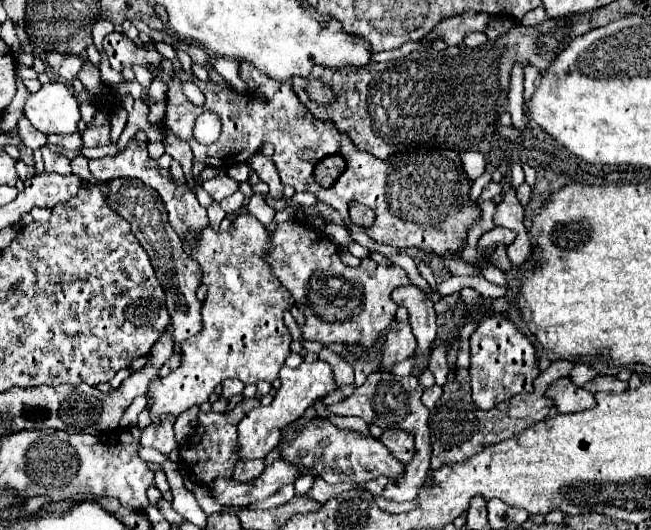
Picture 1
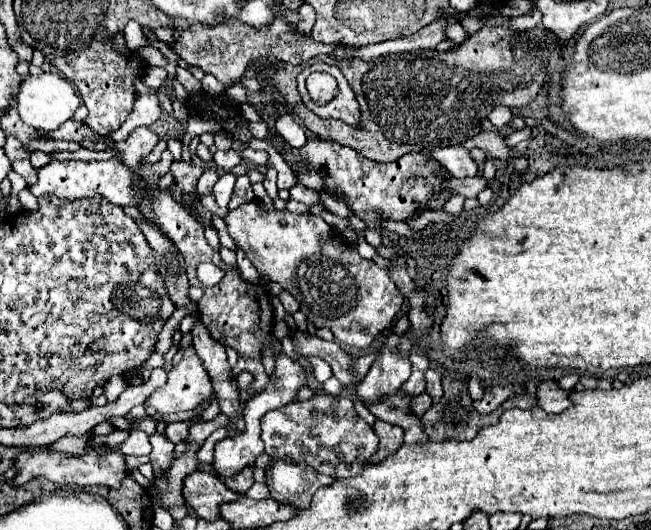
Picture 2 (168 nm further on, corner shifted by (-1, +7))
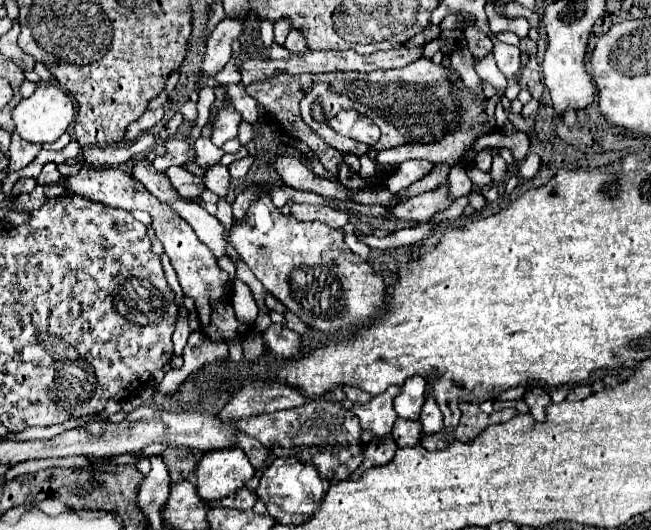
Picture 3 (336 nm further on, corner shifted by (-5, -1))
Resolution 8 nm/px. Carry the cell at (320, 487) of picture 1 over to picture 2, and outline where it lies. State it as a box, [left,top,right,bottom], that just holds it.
[266,460,320,510]

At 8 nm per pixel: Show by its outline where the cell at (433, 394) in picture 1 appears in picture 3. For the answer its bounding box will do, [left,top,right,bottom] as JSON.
[392,418,420,446]

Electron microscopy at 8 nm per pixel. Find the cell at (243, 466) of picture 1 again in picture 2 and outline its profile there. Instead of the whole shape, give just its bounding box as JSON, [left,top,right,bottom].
[224,466,254,494]

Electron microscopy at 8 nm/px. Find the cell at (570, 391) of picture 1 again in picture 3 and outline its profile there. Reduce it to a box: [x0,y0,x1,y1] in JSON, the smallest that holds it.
[524,386,550,422]

